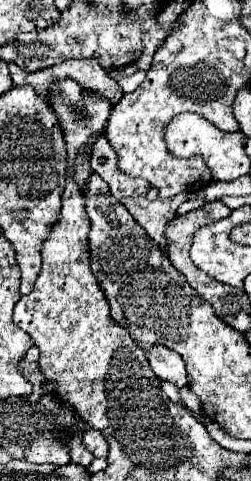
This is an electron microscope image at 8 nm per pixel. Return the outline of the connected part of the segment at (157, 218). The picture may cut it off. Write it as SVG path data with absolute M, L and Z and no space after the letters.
M179 194L167 200L149 200L145 196L139 198L127 198L121 200L125 208L131 212L131 216L145 228L145 232L161 246L161 250L167 248L165 240L165 224L177 216L177 206L187 200L187 194Z

